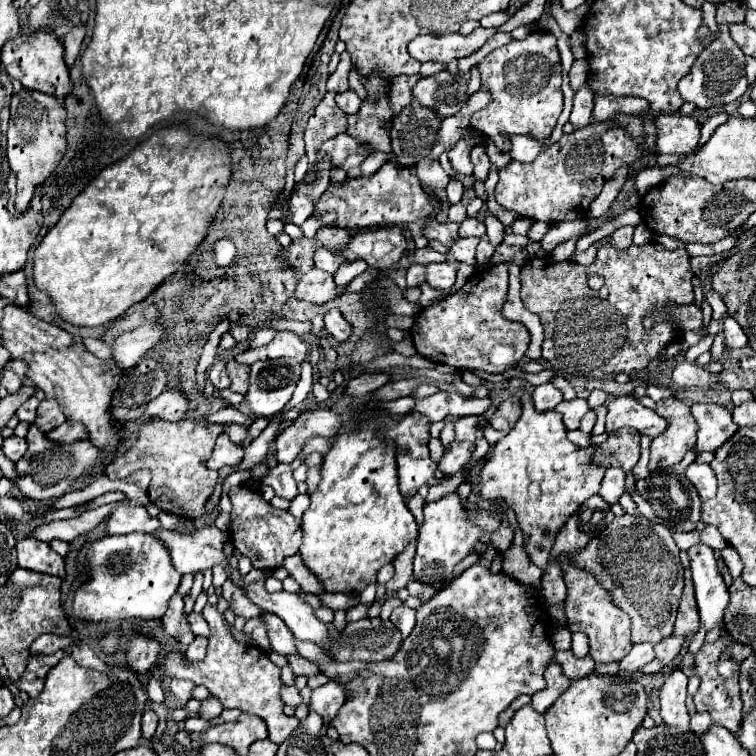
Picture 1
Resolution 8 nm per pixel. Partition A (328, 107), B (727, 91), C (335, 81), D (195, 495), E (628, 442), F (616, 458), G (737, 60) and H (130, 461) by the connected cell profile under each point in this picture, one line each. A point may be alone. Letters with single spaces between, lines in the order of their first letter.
A
B G
C
D H
E F

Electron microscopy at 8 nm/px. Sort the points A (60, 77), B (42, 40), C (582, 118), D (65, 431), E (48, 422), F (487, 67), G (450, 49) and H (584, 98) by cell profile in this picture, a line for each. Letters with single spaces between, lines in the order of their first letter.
A B
C H
D
E
F
G

